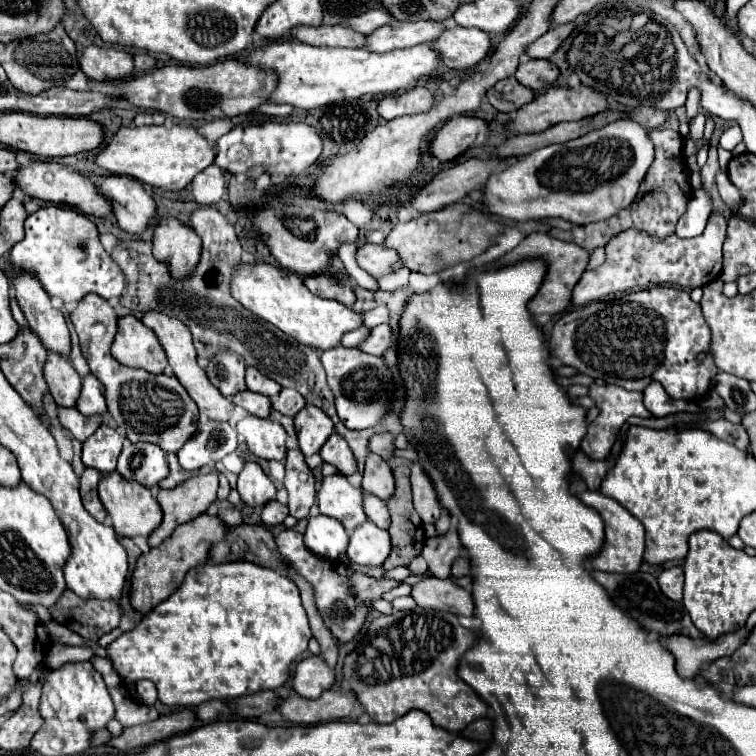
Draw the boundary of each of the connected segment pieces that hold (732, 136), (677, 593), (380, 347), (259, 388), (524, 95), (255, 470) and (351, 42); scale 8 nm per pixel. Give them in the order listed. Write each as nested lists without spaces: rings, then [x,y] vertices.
[[[735,125],[724,130],[719,144],[723,149],[732,151],[742,140],[742,131],[738,125]]]
[[[675,565],[671,569],[665,569],[659,575],[659,585],[661,585],[661,591],[669,599],[681,601],[681,597],[683,597],[683,569],[679,565]]]
[[[379,325],[371,331],[371,337],[359,345],[365,353],[373,355],[383,355],[387,349],[395,347],[395,331],[389,325]]]
[[[247,367],[247,377],[245,379],[247,379],[247,389],[249,391],[263,393],[267,397],[275,397],[281,391],[281,385],[277,385],[273,379],[259,373],[257,367]]]
[[[509,77],[505,81],[499,81],[493,89],[489,89],[487,99],[489,103],[503,113],[515,113],[525,103],[533,101],[535,93],[527,87],[523,87],[515,77]]]
[[[245,463],[243,471],[237,477],[237,491],[245,505],[265,505],[267,501],[275,499],[277,487],[273,481],[265,475],[265,471],[257,463]]]
[[[297,27],[291,37],[307,45],[327,45],[327,47],[365,47],[367,37],[363,33],[355,33],[351,27]]]

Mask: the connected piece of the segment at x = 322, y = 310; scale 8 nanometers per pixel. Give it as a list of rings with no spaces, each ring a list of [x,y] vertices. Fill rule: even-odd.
[[[255,263],[241,267],[233,273],[231,281],[231,295],[251,313],[265,319],[267,323],[275,325],[283,333],[297,339],[301,345],[309,345],[313,349],[333,349],[341,343],[343,335],[361,327],[361,313],[341,305],[333,299],[321,299],[313,295],[303,281],[289,269],[277,269],[269,263]]]

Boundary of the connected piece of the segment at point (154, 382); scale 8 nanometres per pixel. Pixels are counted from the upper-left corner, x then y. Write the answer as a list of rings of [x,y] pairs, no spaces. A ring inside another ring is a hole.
[[[89,293],[85,295],[77,307],[71,311],[73,327],[79,335],[79,345],[83,357],[87,359],[91,373],[105,385],[105,399],[111,417],[117,427],[131,439],[133,443],[147,441],[159,445],[165,453],[177,453],[189,437],[197,431],[197,405],[189,397],[187,389],[177,381],[175,375],[153,375],[145,369],[131,369],[115,361],[109,353],[113,337],[117,333],[117,313],[107,303],[107,299]]]

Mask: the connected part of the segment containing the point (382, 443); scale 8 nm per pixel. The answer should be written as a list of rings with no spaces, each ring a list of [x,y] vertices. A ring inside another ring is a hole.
[[[377,433],[369,441],[369,449],[377,455],[381,455],[385,461],[391,461],[395,457],[395,443],[391,433]]]

